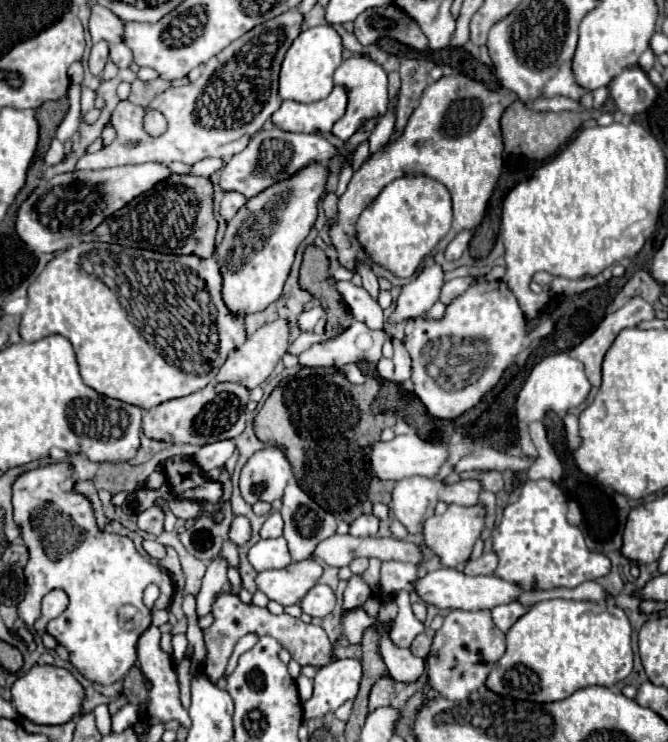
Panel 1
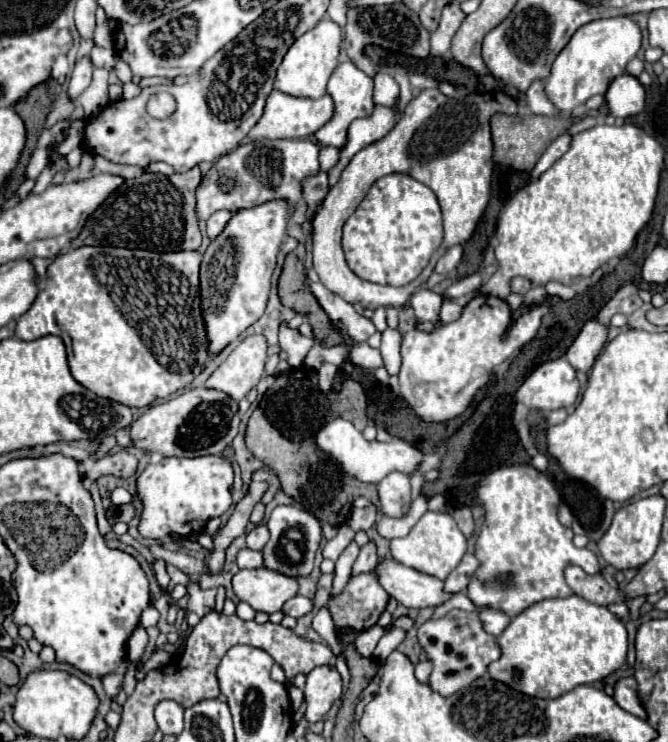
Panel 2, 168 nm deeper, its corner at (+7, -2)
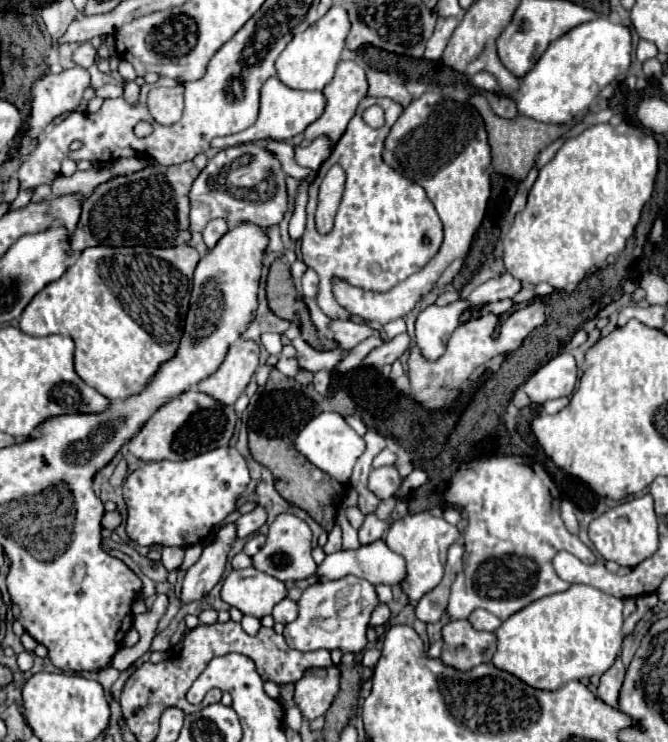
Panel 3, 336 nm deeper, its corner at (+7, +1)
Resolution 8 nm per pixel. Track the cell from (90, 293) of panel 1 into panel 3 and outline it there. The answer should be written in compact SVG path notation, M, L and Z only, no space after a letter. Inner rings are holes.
M189 245L171 249L139 247L139 251L119 251L119 247L89 247L61 279L49 283L33 297L19 319L19 327L29 335L59 333L71 337L77 345L77 375L109 401L127 399L129 395L139 393L151 381L159 365L175 355L179 335L183 335L183 319L187 315L191 279L197 263L199 253Z

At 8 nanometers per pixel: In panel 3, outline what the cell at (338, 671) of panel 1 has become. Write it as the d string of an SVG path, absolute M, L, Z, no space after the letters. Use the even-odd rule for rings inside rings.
M311 669L299 683L295 683L293 701L307 719L317 719L325 715L339 691L339 669Z

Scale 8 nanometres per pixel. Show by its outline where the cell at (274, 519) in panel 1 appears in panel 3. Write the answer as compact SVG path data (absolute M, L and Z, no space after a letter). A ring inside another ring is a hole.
M255 535L255 537L251 537L247 543L245 543L245 547L243 547L243 553L245 555L249 555L249 557L253 557L263 545L265 545L265 535Z

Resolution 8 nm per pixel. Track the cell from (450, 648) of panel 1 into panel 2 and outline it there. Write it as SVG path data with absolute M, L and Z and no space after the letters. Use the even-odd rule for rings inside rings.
M451 610L439 620L425 622L417 632L419 644L427 656L427 660L433 664L429 686L439 692L441 696L453 696L461 688L467 688L471 682L481 678L487 670L487 666L499 658L501 648L497 644L497 638L487 634L483 630L483 624L479 620L477 612L465 612L465 610Z

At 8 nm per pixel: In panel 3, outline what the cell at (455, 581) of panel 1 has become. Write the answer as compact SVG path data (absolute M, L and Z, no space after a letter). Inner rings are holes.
M375 541L375 543L369 543L369 545L361 545L359 549L335 551L331 555L327 555L323 563L317 565L317 577L321 577L321 579L341 579L341 577L347 577L347 575L355 575L355 577L367 579L373 585L383 583L383 585L393 587L393 585L399 585L403 581L405 563L403 563L401 555L393 553L385 545L385 541Z

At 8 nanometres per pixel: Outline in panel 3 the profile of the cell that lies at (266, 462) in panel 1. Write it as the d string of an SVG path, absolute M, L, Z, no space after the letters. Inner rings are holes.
M223 525L215 533L215 543L207 545L199 561L187 569L181 589L181 603L191 603L203 599L221 579L227 563L229 547L235 541L235 525Z

